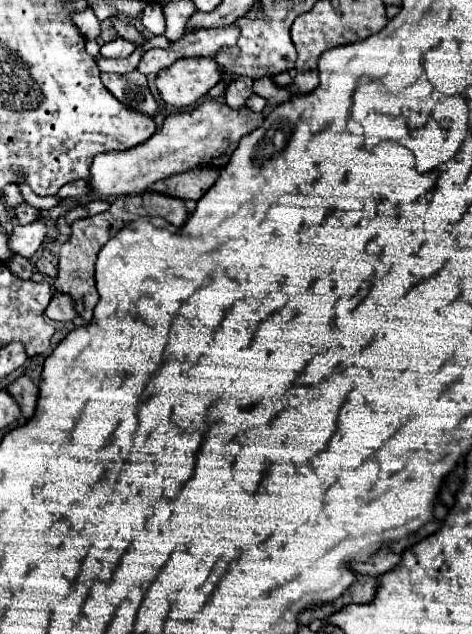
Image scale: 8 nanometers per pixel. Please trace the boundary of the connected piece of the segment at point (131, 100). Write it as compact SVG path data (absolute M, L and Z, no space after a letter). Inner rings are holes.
M133 70L127 74L101 72L101 82L127 108L149 116L157 112L157 102L147 86L147 78L139 70Z

